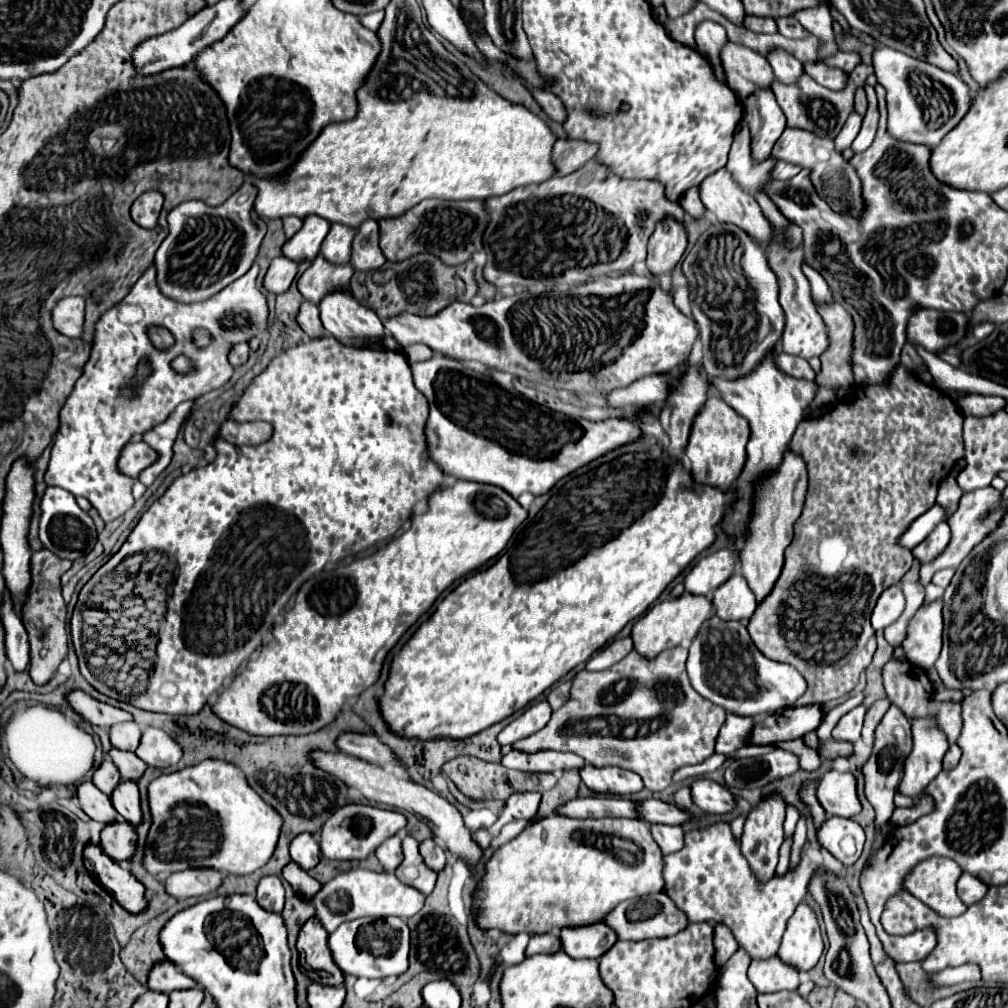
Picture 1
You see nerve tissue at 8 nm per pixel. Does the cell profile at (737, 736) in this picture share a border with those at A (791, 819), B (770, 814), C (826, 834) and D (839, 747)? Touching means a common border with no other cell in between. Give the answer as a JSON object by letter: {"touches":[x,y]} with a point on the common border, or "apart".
{"A":"apart","B":"apart","C":"apart","D":"apart"}

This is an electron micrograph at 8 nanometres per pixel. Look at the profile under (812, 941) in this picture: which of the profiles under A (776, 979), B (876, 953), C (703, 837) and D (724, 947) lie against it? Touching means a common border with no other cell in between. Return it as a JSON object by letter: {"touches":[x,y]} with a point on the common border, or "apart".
{"A":{"touches":[788,965]},"B":"apart","C":{"touches":[786,926]},"D":"apart"}

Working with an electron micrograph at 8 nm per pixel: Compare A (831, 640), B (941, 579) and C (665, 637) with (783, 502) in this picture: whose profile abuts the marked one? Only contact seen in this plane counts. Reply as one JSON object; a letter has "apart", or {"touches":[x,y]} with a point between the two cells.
{"A":{"touches":[793,523]},"B":"apart","C":"apart"}

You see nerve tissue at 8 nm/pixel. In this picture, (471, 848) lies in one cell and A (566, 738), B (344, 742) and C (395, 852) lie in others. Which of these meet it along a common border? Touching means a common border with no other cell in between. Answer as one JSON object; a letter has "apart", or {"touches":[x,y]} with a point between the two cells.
{"A":"apart","B":{"touches":[363,759]},"C":"apart"}

